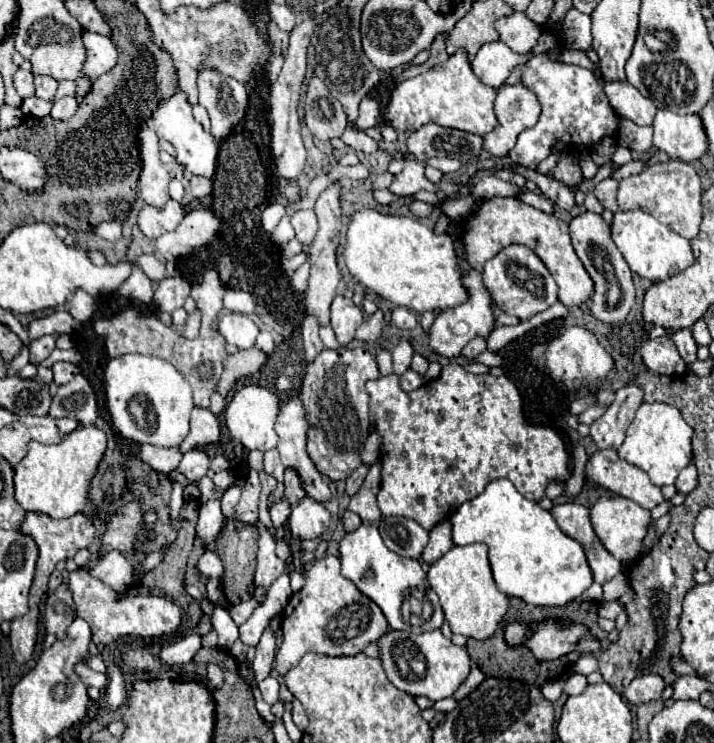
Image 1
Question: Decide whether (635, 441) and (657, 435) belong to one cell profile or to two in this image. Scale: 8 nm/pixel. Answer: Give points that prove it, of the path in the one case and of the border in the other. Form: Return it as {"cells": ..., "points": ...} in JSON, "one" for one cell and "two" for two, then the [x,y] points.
{"cells":"one","points":[[646,443]]}

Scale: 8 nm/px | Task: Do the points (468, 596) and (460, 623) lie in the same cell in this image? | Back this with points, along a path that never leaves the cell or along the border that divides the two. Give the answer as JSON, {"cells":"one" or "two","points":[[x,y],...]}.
{"cells":"one","points":[[467,611]]}

